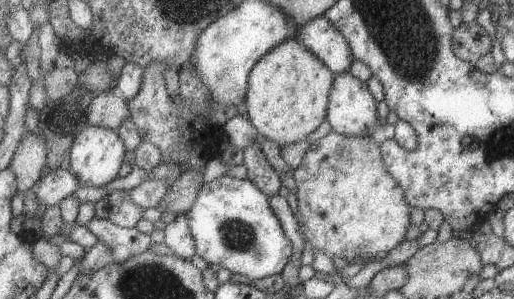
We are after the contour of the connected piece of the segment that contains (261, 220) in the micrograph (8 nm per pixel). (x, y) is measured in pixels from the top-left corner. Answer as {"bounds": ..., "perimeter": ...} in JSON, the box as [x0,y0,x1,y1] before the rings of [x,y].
{"bounds":[186,175,293,282],"perimeter":[[[224,175],[204,182],[186,215],[196,255],[202,257],[208,265],[228,269],[244,282],[280,274],[293,253],[290,240],[284,235],[278,218],[272,213],[267,195],[247,177],[240,179]]]}

